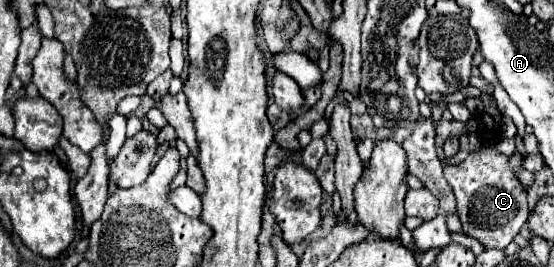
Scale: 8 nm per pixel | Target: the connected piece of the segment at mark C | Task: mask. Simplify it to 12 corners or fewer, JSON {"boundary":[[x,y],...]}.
{"boundary":[[501,132],[445,164],[463,232],[503,250],[529,218]]}

